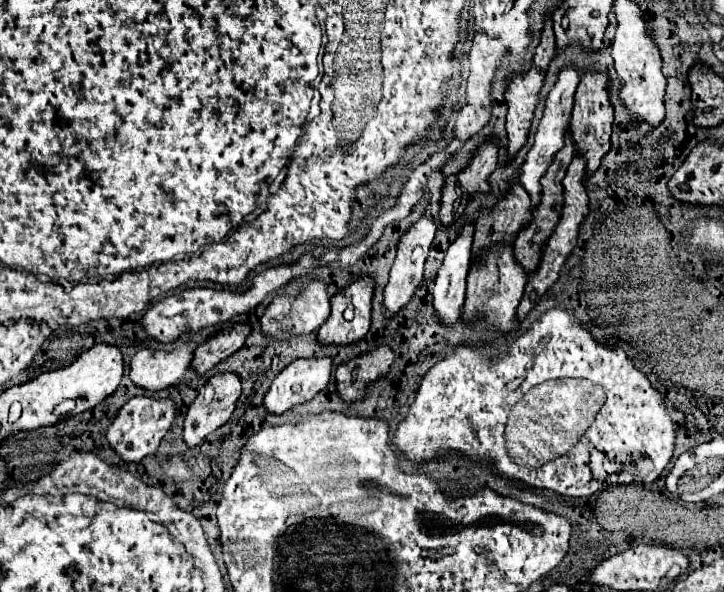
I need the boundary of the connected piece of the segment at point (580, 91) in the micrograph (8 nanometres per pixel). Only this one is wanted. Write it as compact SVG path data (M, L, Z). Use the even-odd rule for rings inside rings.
M584 71L580 75L580 83L574 95L574 109L572 109L572 139L576 143L576 151L582 149L582 155L586 157L588 173L596 171L600 167L602 155L610 149L610 127L614 121L614 107L610 103L610 91L608 91L610 77L604 71Z

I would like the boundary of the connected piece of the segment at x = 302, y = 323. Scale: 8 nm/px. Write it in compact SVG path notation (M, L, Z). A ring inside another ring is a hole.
M308 281L302 285L302 291L296 297L288 297L288 295L278 295L272 299L272 303L266 307L260 323L262 323L262 331L270 337L276 339L286 339L292 335L306 335L312 333L314 329L318 329L326 317L330 315L330 295L328 295L328 285L324 281Z

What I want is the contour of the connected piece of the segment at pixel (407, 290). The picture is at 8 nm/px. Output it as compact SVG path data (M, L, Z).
M422 215L416 223L412 223L408 227L408 231L400 237L398 241L398 251L396 251L396 261L390 269L390 281L384 289L384 307L386 307L386 317L394 317L414 295L414 289L420 285L422 281L422 269L424 269L424 261L428 257L432 239L436 233L436 225L428 215Z

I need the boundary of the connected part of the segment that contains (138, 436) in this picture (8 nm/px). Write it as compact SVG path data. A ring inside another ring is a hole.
M148 395L132 397L120 409L118 417L110 425L108 443L124 461L140 461L146 455L156 453L162 437L168 433L174 419L176 419L176 403L170 397L168 399L154 399L154 397L148 397Z

